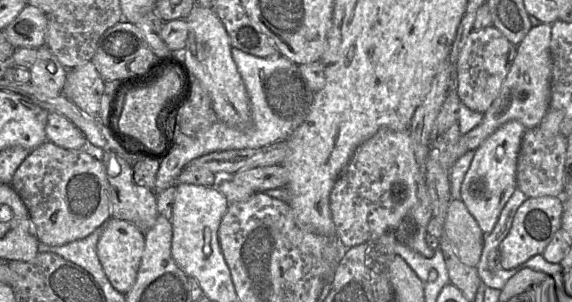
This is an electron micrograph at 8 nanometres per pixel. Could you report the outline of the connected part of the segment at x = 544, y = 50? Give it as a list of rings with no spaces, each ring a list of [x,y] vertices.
[[[541,23],[533,26],[519,45],[510,70],[503,82],[500,93],[484,113],[482,122],[468,133],[462,135],[468,150],[477,149],[493,132],[509,121],[518,121],[526,129],[539,126],[550,108],[551,25]]]

